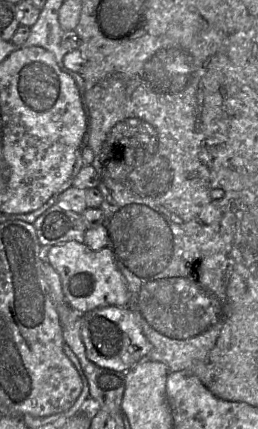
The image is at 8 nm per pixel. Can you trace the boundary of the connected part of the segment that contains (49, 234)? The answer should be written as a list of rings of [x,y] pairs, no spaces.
[[[55,203],[32,224],[43,248],[68,241],[83,243],[87,226],[81,214]]]

